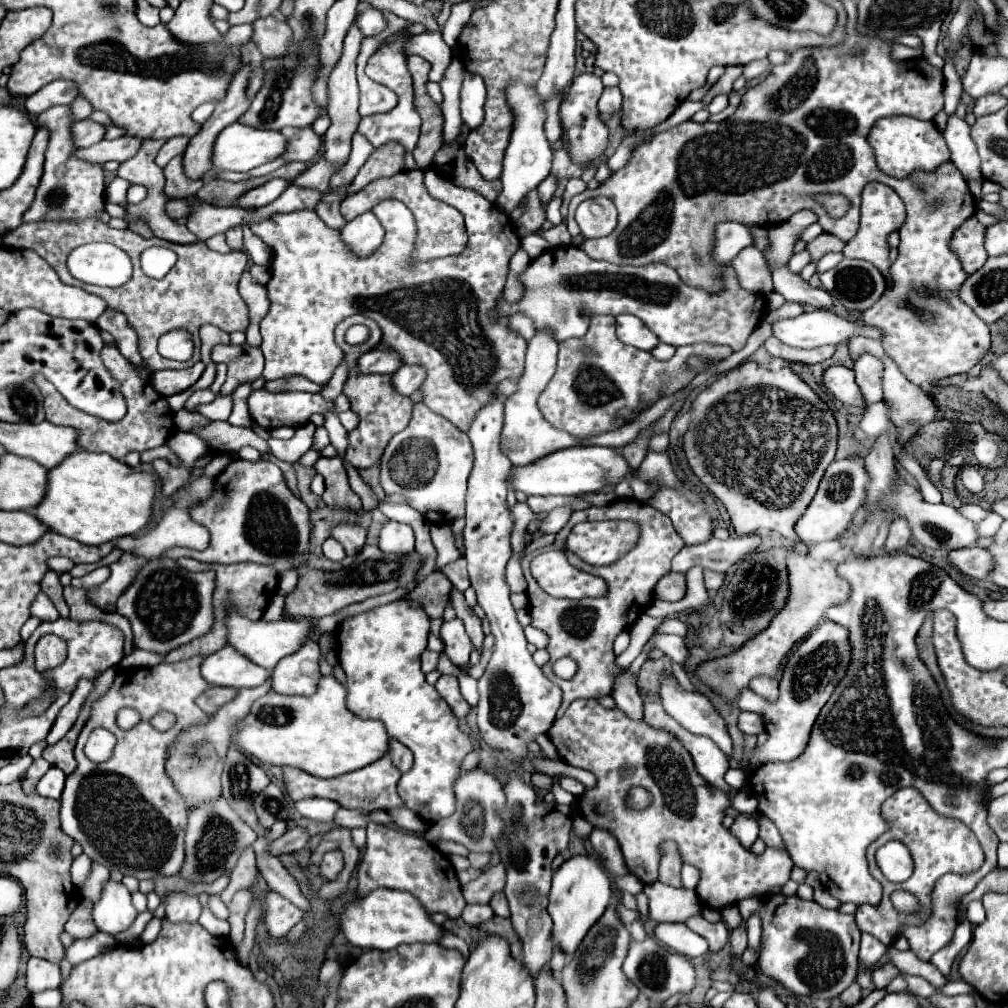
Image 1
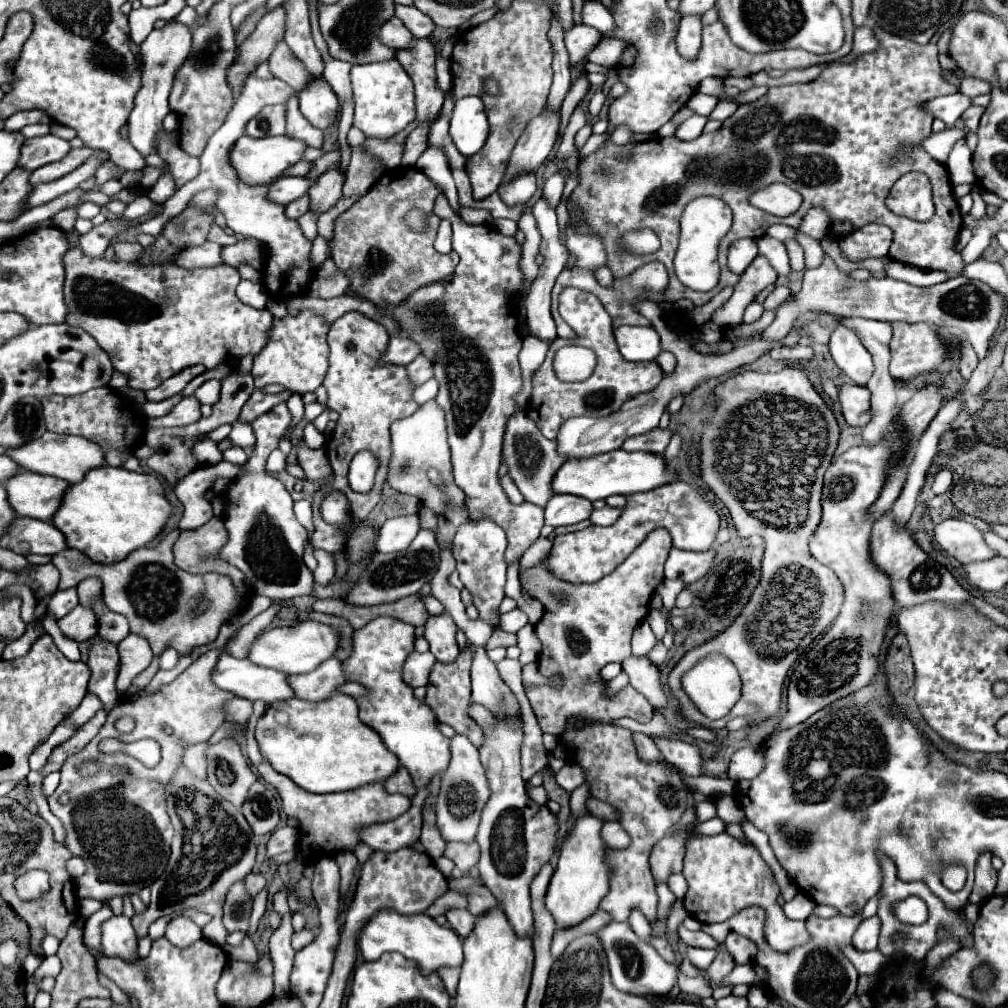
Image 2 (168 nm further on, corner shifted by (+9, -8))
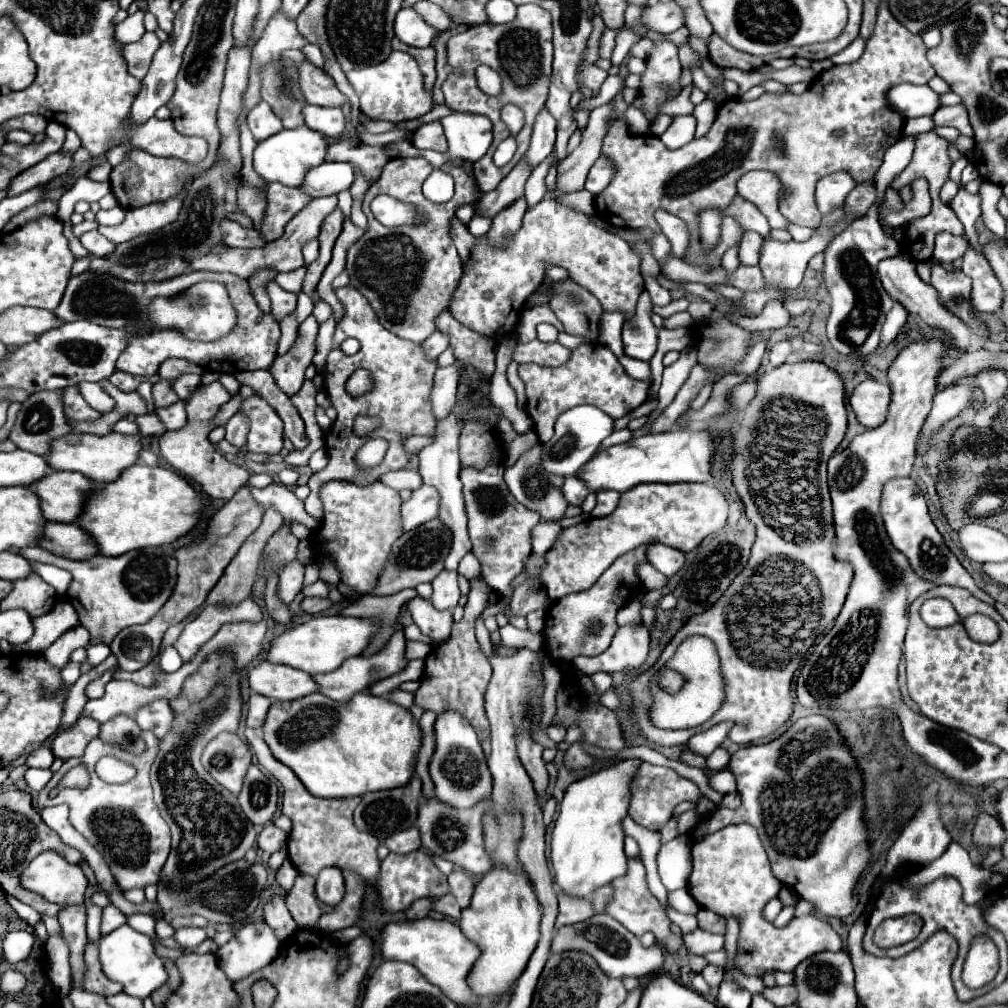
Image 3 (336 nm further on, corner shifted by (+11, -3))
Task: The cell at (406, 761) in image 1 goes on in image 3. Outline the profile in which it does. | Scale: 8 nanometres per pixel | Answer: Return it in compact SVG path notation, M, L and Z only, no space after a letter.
M414 775L412 781L408 781L408 785L404 785L404 787L388 789L384 793L366 793L362 797L362 803L354 811L354 823L356 823L356 827L360 831L368 831L368 833L376 835L380 841L384 841L388 835L416 825L418 805L420 805L420 797L422 797L420 787L422 787L420 777Z

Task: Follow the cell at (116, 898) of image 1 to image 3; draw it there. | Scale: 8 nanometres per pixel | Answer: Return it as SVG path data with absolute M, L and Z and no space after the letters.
M122 925L122 927L114 929L112 933L100 937L98 947L100 947L102 971L106 973L106 977L122 983L124 993L128 993L132 997L146 999L168 979L168 975L164 971L164 961L160 957L156 957L150 937L134 931L130 925Z

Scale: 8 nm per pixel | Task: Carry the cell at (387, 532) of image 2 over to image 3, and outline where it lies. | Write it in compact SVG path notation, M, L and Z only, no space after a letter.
M428 485L412 491L410 501L400 507L400 527L402 531L410 531L420 527L426 521L432 521L438 515L438 493Z

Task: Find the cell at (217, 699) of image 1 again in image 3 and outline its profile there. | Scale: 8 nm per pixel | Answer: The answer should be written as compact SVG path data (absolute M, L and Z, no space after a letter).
M252 695L248 699L248 715L246 715L246 725L248 727L262 727L266 713L270 707L270 699L264 695Z

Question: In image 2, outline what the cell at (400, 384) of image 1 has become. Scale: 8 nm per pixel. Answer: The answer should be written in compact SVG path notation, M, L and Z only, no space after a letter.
M418 356L412 364L408 364L408 374L414 386L420 386L434 376L434 366L426 356Z

